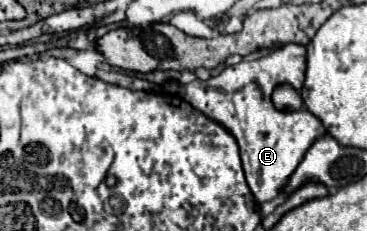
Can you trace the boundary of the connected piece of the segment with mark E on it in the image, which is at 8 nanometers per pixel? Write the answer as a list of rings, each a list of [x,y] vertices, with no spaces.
[[[290,43],[290,45],[284,45],[284,47],[276,49],[272,55],[262,57],[262,59],[240,61],[236,65],[224,67],[218,75],[210,77],[208,81],[194,79],[192,83],[186,83],[186,85],[182,85],[178,81],[166,81],[162,87],[166,91],[176,91],[178,95],[182,95],[192,107],[196,107],[198,111],[202,111],[210,119],[222,123],[236,137],[236,141],[240,145],[240,157],[242,157],[246,183],[250,187],[250,193],[254,195],[256,205],[262,207],[264,203],[278,197],[278,193],[284,189],[290,175],[294,173],[292,169],[302,161],[302,157],[310,149],[310,145],[326,133],[320,119],[314,117],[310,111],[304,111],[304,109],[302,111],[278,111],[270,101],[270,95],[272,95],[274,87],[280,85],[280,83],[290,83],[294,89],[302,89],[304,73],[306,73],[306,47]]]

